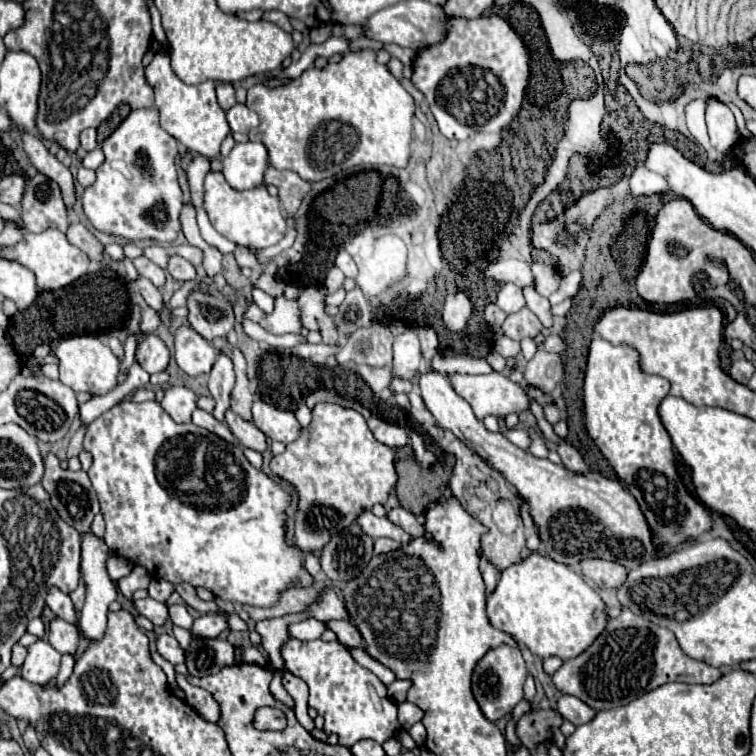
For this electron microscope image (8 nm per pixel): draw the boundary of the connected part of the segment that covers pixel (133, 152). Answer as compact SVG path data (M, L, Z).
M132 109L128 117L102 141L104 163L96 169L96 181L82 195L90 223L114 237L130 241L154 239L172 243L182 231L182 189L178 183L178 141L158 123L158 109Z

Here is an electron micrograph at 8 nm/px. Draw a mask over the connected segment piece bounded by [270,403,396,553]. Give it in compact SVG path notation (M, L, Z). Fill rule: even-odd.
M316 403L312 409L312 423L302 429L302 435L286 445L282 455L272 457L270 471L274 477L290 483L298 495L298 509L294 513L294 541L302 553L320 553L322 547L344 527L356 523L358 515L366 509L372 509L376 503L386 503L390 491L396 485L396 471L394 471L394 455L392 447L382 445L376 441L372 431L368 429L366 419L338 403Z

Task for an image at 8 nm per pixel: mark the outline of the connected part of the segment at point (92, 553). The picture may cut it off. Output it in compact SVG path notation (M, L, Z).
M92 533L82 537L82 581L86 583L86 603L80 627L88 639L100 639L106 629L108 605L116 599L116 583L106 573L110 549Z

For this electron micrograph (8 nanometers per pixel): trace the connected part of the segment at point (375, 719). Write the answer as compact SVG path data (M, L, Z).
M290 639L282 647L282 659L286 669L306 681L310 689L308 705L324 717L324 733L336 733L340 737L342 747L352 747L362 739L372 739L376 743L384 743L398 735L400 723L396 713L396 703L388 699L386 687L382 681L356 663L346 647L338 641L326 643L322 639L314 641L298 641Z

